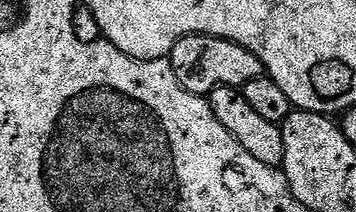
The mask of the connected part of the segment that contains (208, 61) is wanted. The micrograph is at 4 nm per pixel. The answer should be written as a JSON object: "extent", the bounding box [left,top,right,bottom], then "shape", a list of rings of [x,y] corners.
{"extent":[169,35,264,97],"shape":[[[186,35],[181,37],[177,41],[177,45],[173,45],[169,58],[173,65],[173,73],[177,73],[177,81],[181,81],[181,85],[185,89],[189,89],[189,93],[204,97],[210,96],[211,91],[218,87],[237,87],[242,89],[246,83],[253,81],[258,75],[264,74],[261,61],[252,51],[237,45],[233,41],[222,39],[221,37],[213,37],[212,35]]]}

